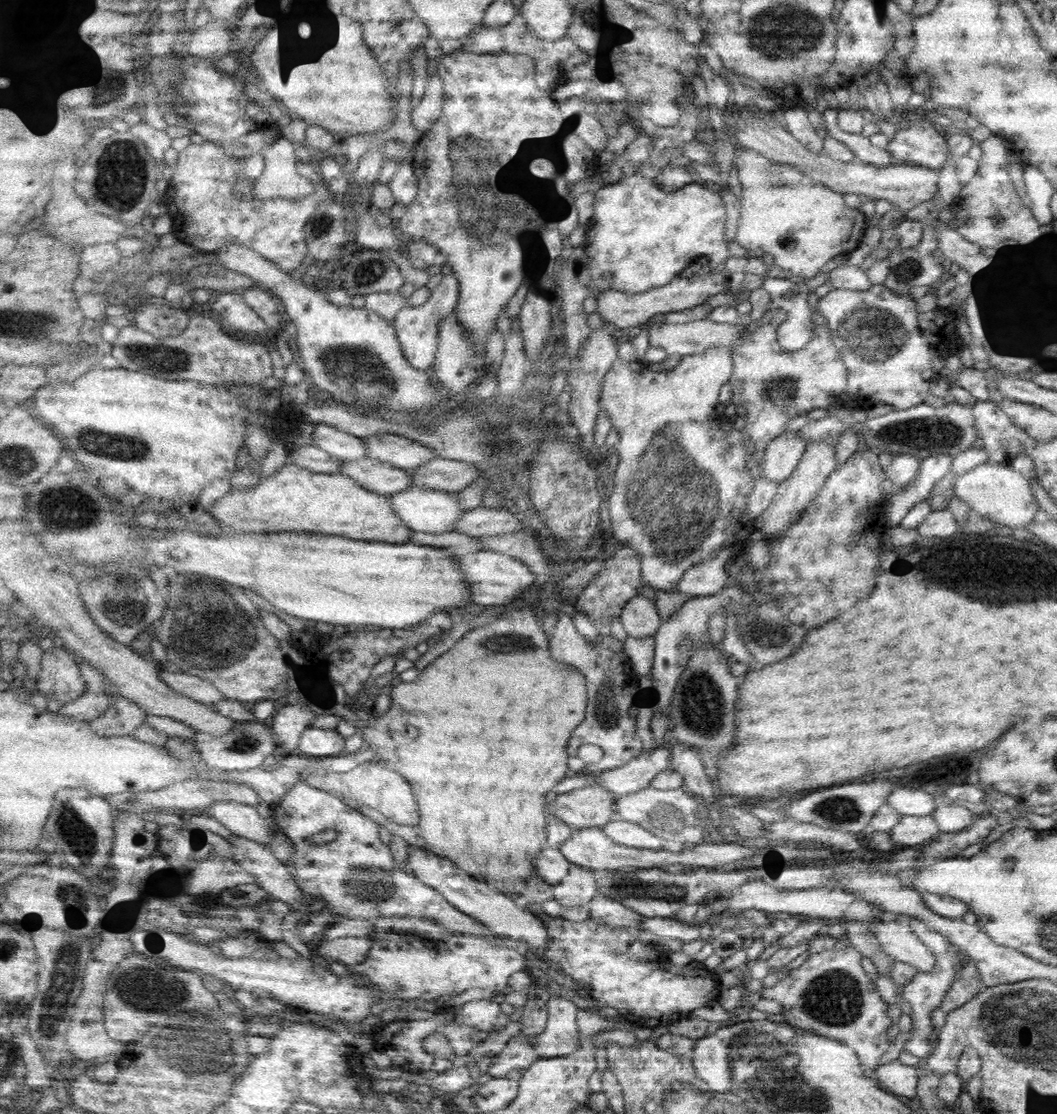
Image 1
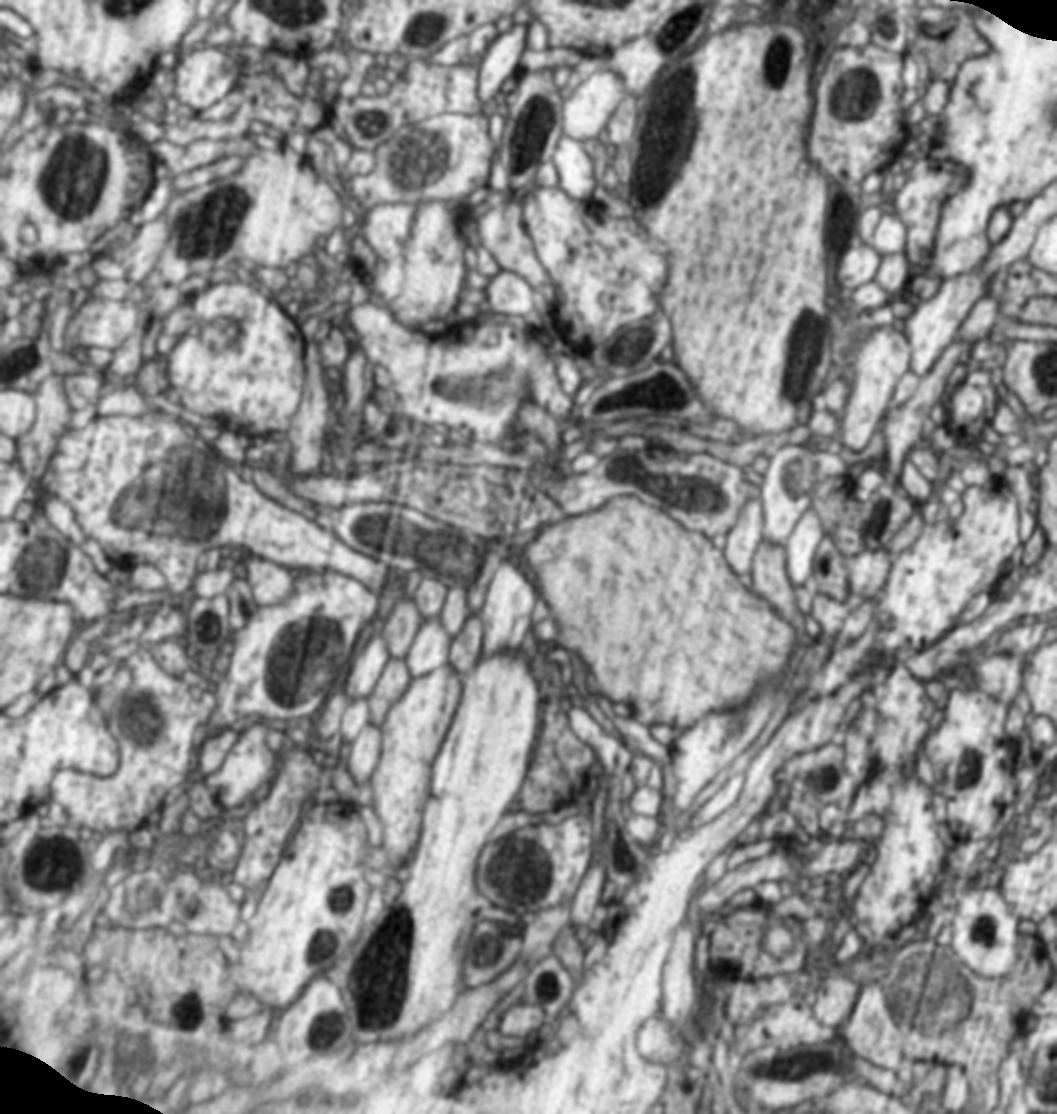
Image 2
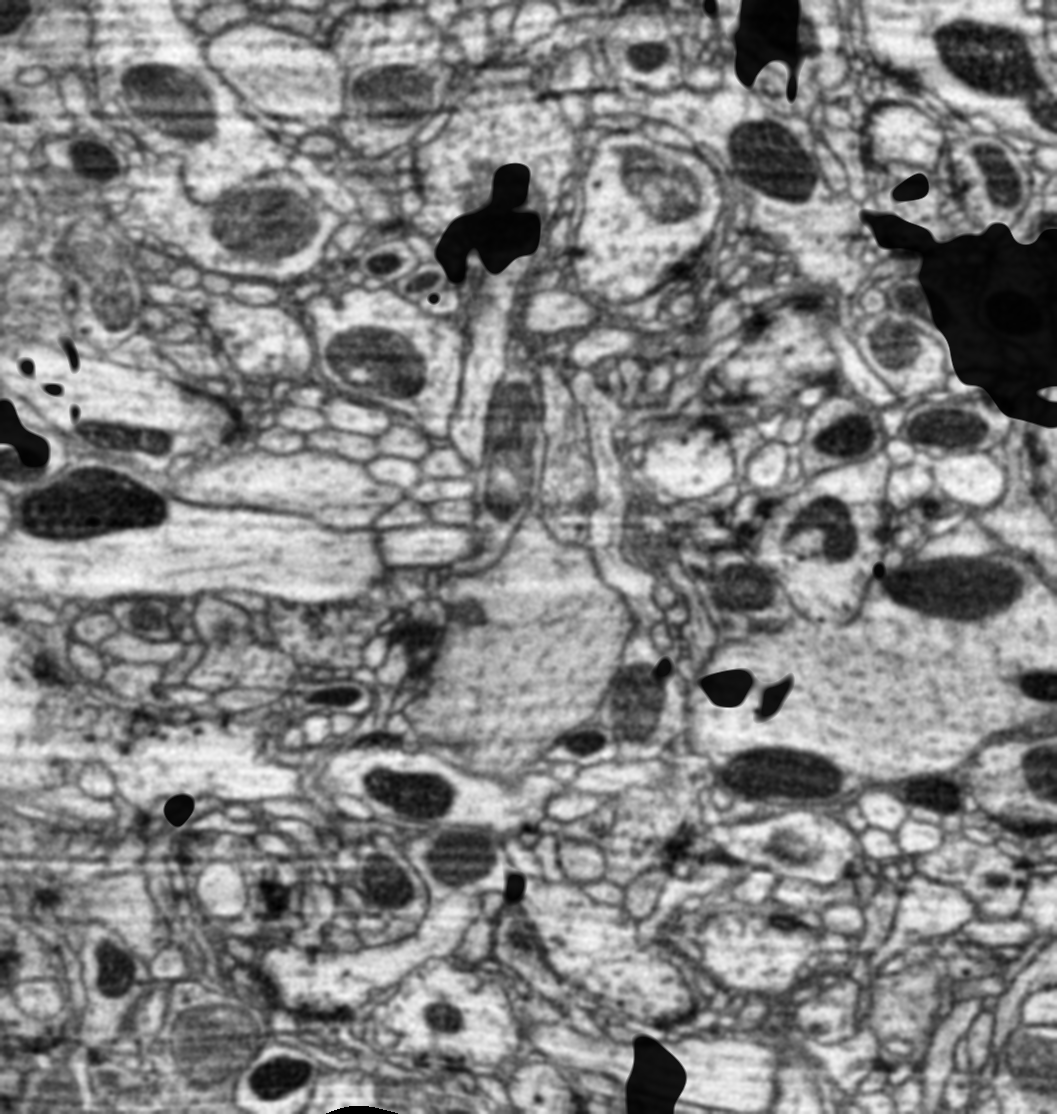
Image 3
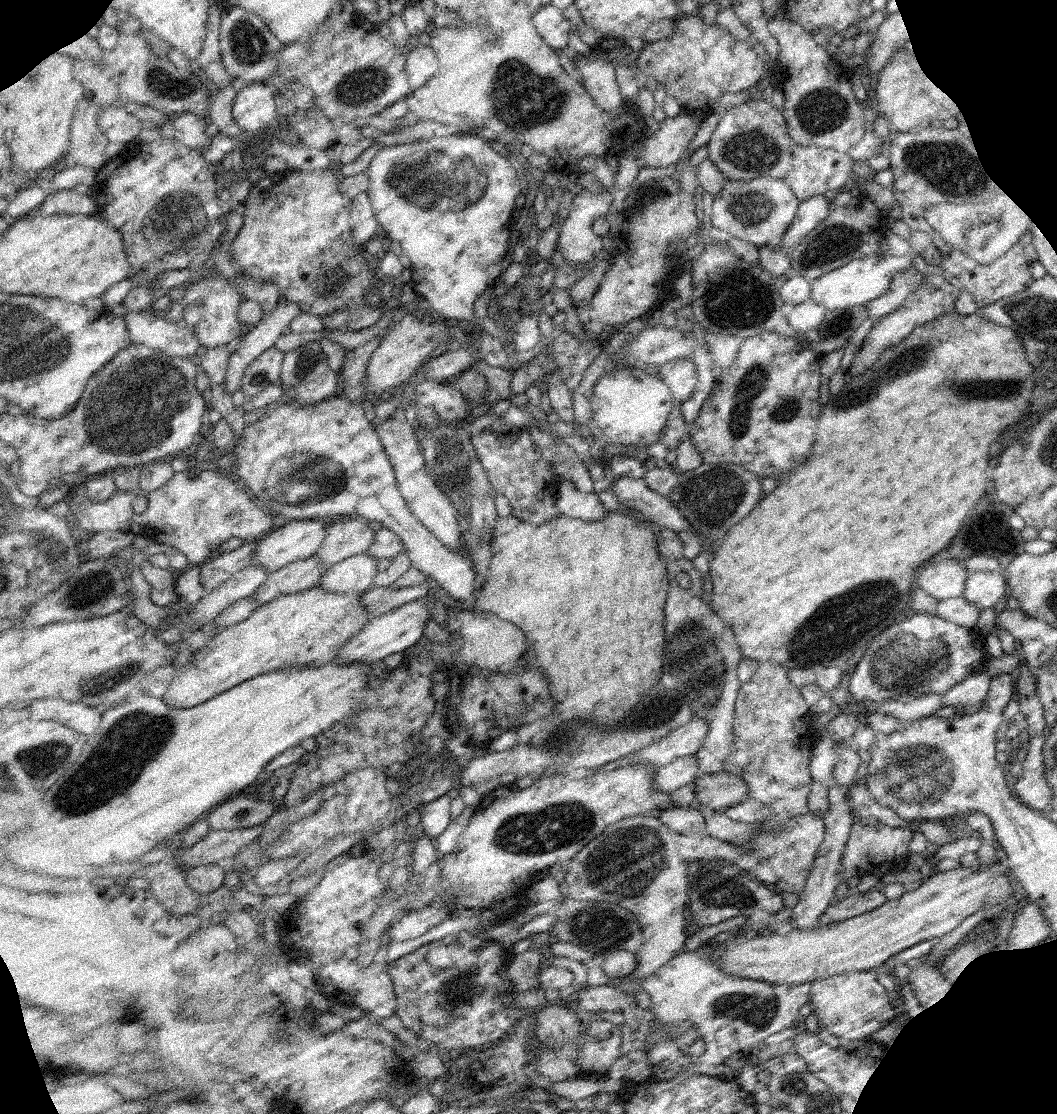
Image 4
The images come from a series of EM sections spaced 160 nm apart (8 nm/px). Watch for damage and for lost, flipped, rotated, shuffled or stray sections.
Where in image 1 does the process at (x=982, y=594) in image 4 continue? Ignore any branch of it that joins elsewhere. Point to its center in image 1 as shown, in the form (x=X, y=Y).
(x=952, y=819)

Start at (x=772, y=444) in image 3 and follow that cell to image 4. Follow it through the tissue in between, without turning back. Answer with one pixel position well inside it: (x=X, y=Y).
(x=683, y=375)

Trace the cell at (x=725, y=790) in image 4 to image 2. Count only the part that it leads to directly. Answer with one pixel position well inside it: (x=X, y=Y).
(x=868, y=570)

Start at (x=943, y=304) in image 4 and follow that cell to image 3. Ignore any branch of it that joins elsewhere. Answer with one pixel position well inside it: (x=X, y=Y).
(x=969, y=540)

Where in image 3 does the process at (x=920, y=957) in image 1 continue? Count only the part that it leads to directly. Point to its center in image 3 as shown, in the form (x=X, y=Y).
(x=845, y=917)

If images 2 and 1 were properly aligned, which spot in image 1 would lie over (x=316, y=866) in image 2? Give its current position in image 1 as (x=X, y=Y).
(x=162, y=414)

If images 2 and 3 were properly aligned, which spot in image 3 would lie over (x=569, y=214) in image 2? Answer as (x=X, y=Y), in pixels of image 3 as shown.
(x=875, y=496)

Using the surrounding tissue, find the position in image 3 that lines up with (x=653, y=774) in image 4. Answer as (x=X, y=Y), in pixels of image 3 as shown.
(x=523, y=794)

